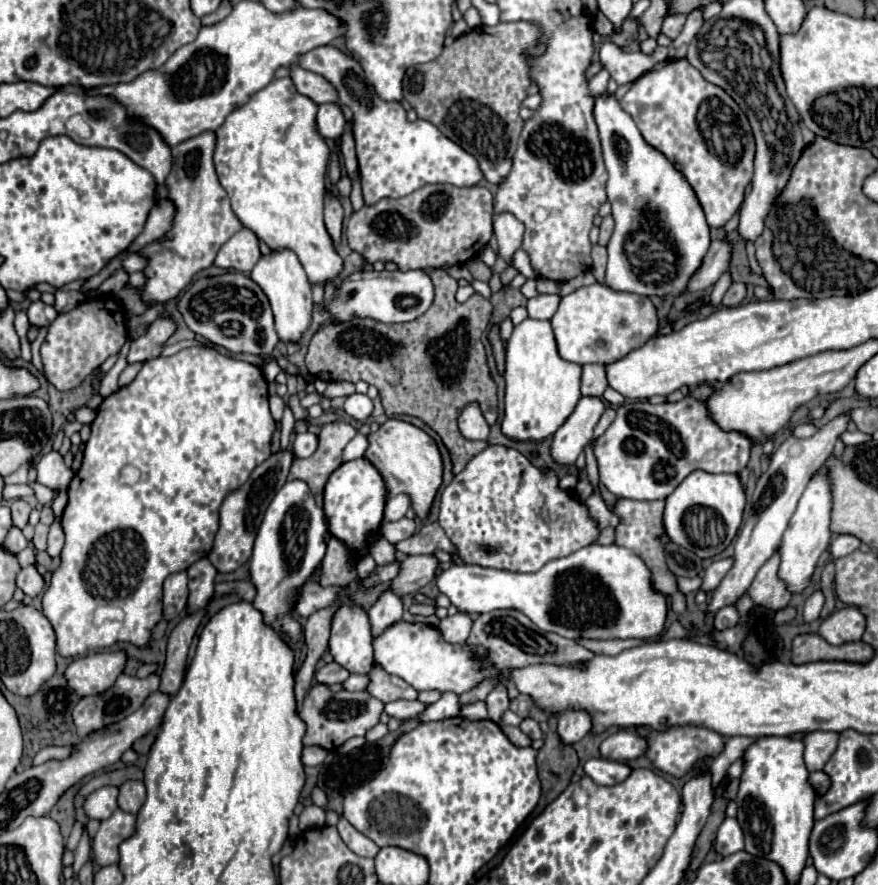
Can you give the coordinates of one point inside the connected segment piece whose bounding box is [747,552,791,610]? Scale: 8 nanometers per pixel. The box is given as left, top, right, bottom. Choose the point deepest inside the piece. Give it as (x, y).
(767, 590)

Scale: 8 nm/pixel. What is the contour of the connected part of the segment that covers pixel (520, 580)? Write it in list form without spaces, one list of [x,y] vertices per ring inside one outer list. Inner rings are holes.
[[[589,544],[565,558],[551,560],[533,574],[453,564],[437,576],[437,586],[461,612],[483,614],[497,608],[515,608],[529,616],[541,630],[573,640],[651,640],[663,632],[667,616],[667,600],[651,588],[651,572],[643,560],[617,544]]]

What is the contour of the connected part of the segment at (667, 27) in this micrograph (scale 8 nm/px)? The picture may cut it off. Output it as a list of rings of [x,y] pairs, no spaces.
[[[669,14],[665,20],[663,20],[663,34],[669,36],[669,38],[677,38],[677,34],[681,32],[685,24],[685,14]]]

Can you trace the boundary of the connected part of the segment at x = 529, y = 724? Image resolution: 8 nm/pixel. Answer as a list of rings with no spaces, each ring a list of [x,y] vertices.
[[[525,718],[521,724],[519,724],[519,728],[531,738],[531,740],[537,740],[537,738],[541,738],[543,736],[543,732],[541,732],[541,728],[539,728],[539,724],[533,720],[533,718]]]

